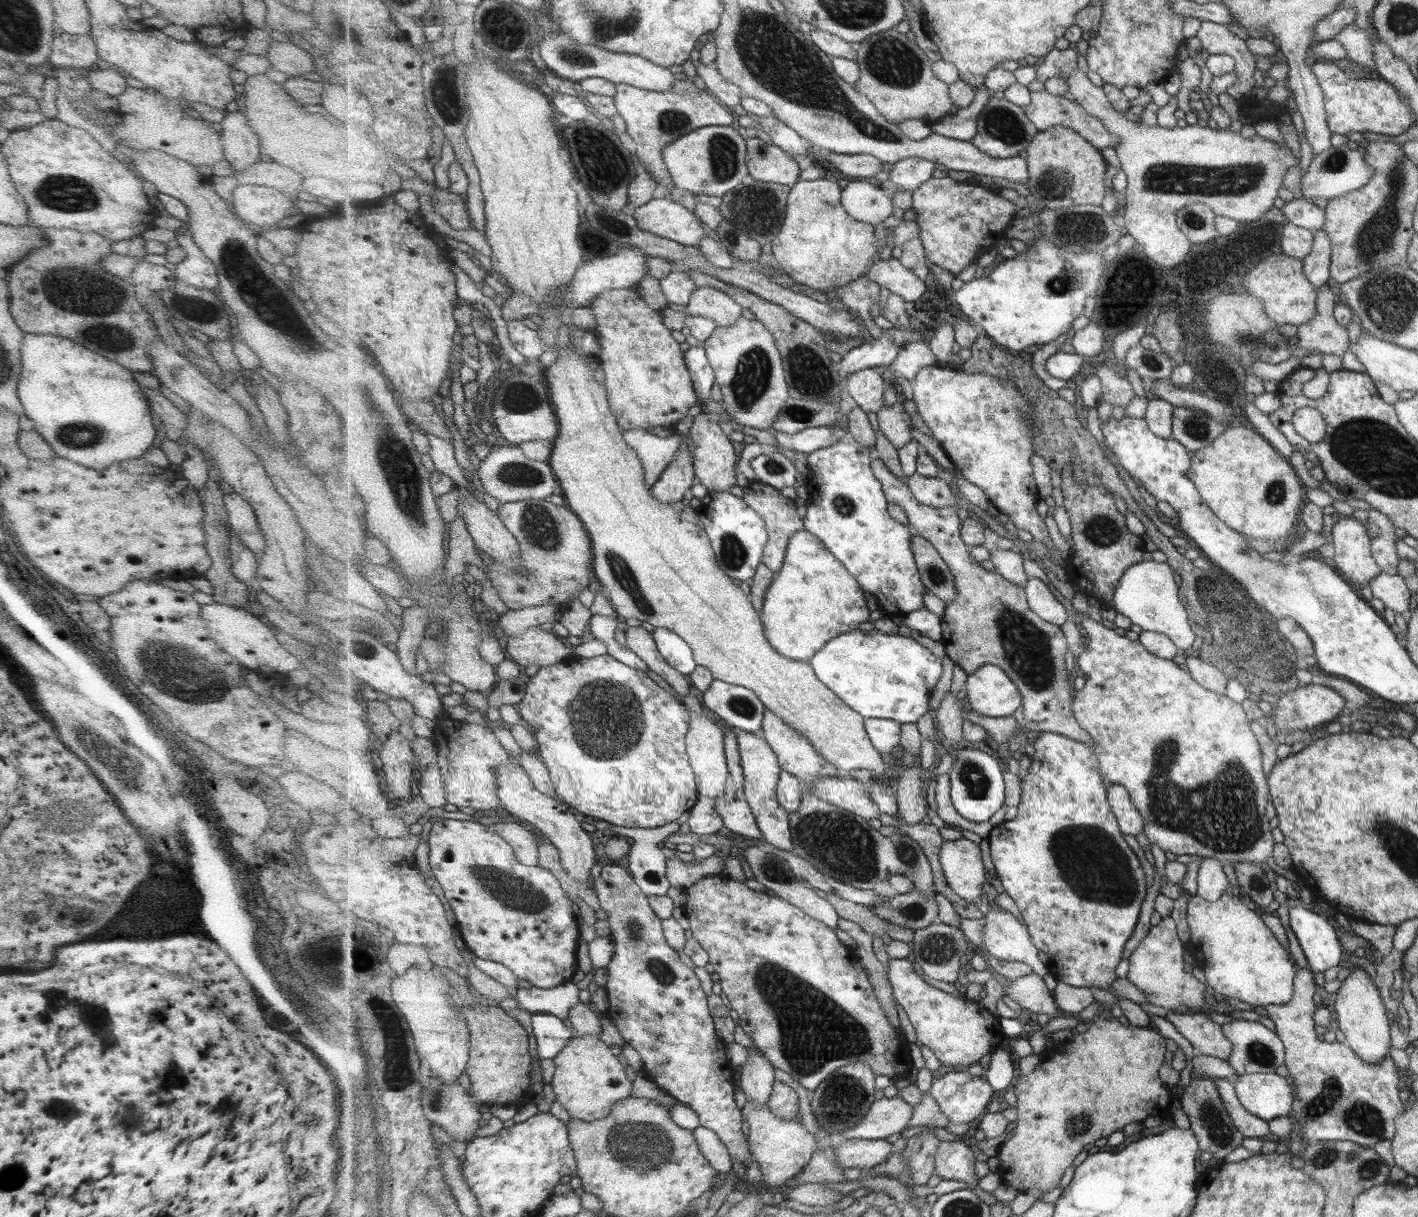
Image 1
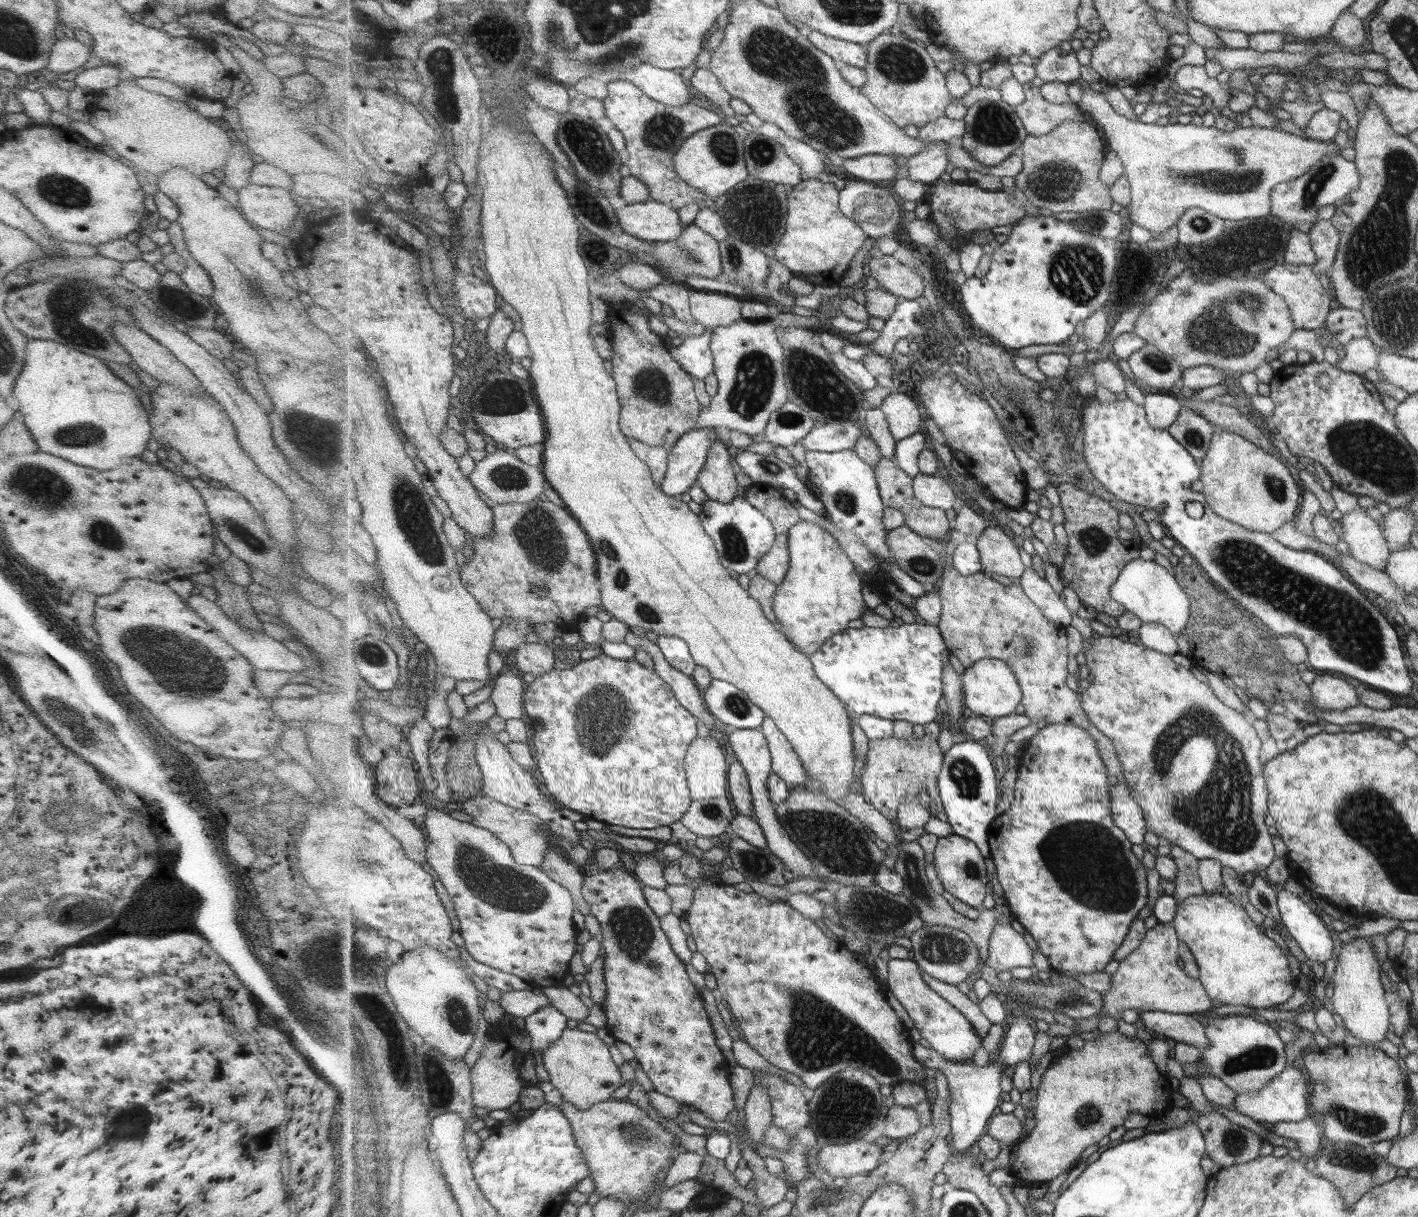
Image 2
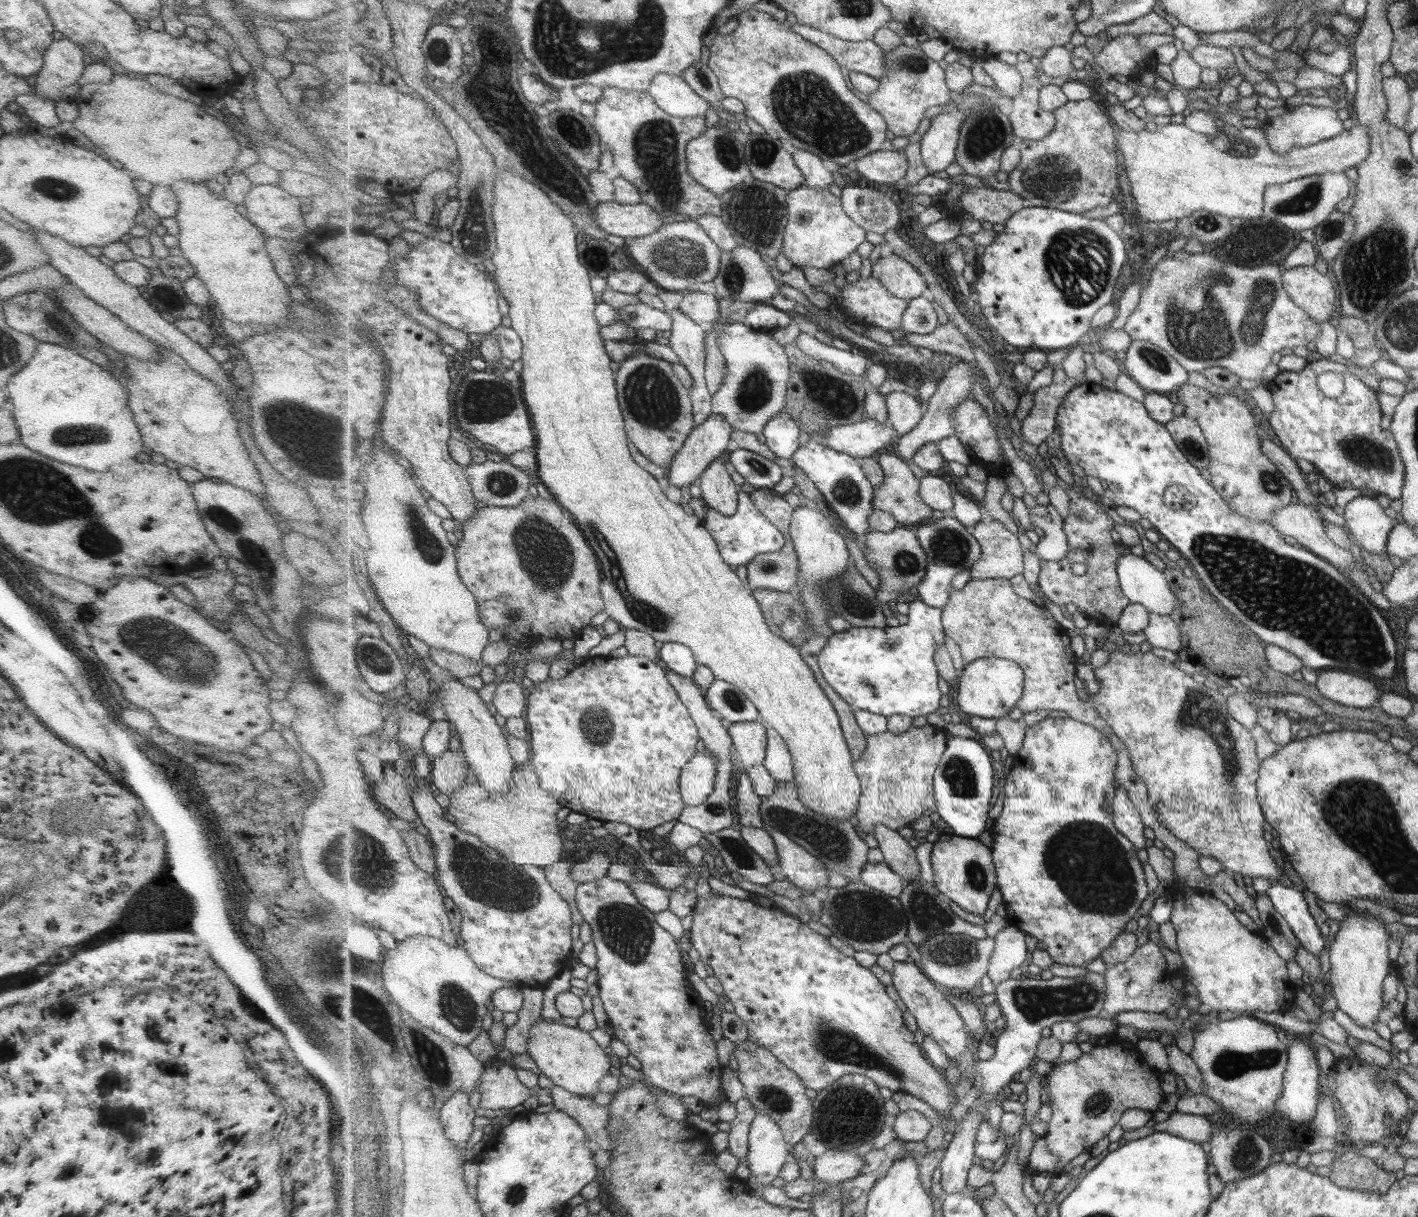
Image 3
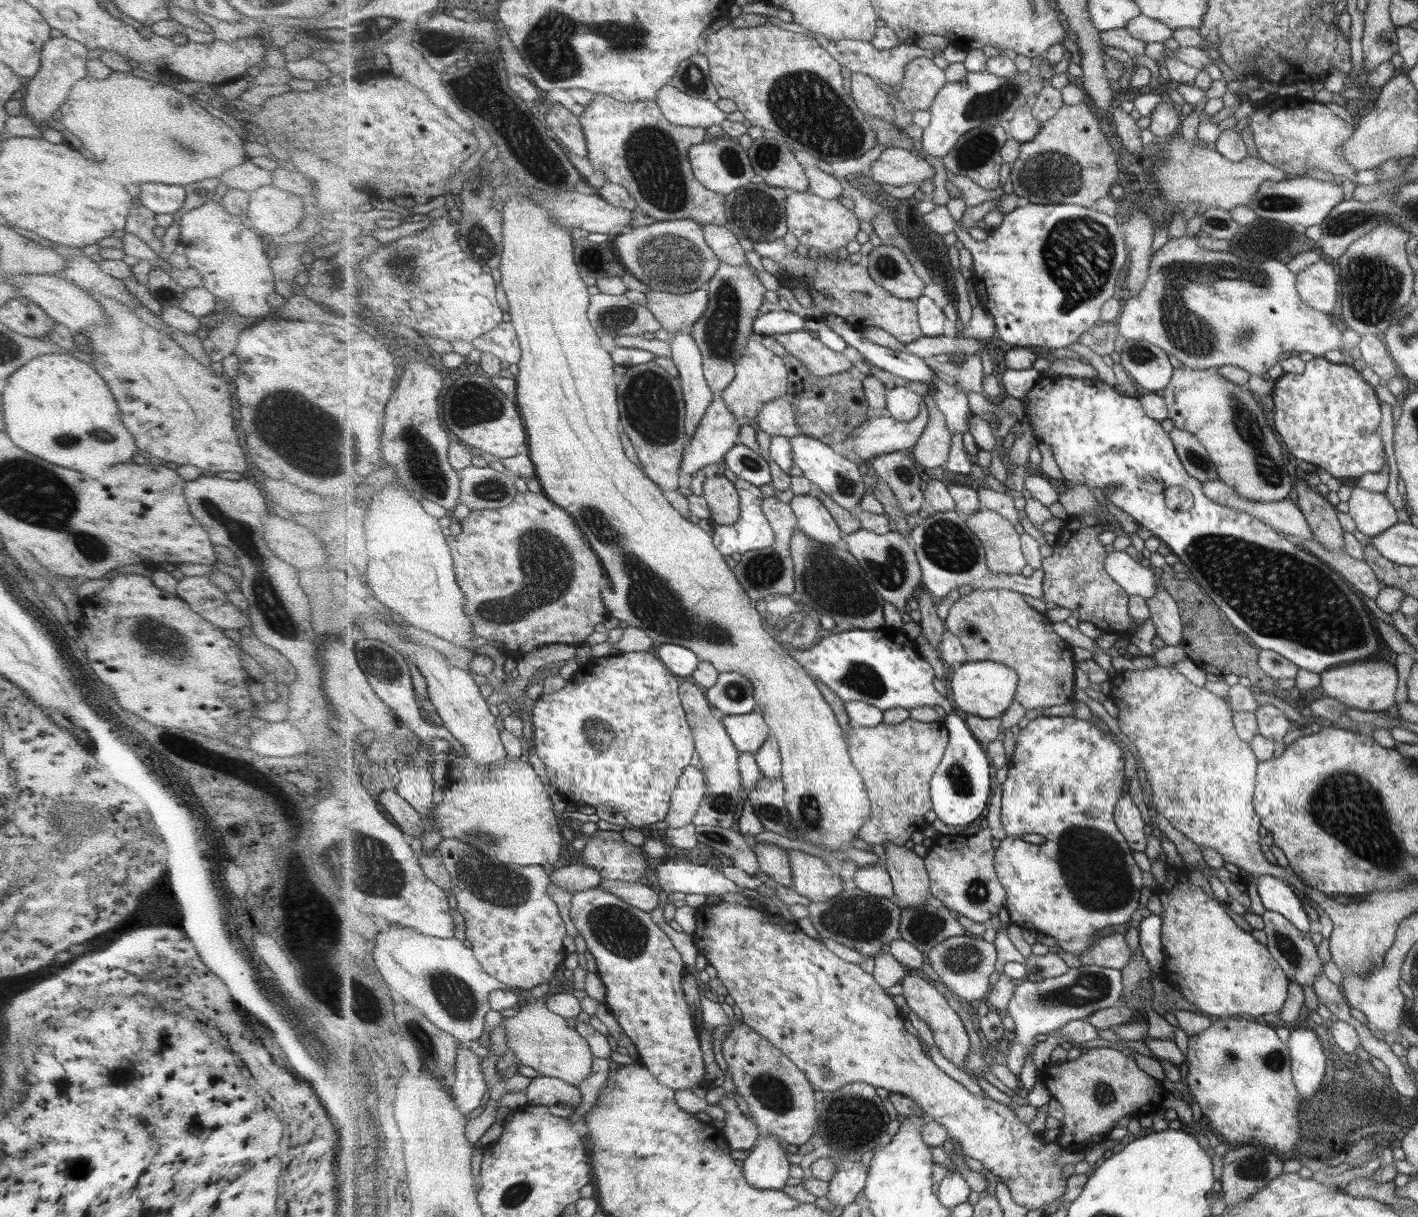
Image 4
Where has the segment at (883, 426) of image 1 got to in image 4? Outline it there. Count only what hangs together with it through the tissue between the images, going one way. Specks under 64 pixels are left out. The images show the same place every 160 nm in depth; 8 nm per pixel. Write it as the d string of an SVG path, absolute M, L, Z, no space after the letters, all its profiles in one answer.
M898 386L888 391L886 409L890 416L900 421L911 422L919 416L923 396L911 391L907 386Z

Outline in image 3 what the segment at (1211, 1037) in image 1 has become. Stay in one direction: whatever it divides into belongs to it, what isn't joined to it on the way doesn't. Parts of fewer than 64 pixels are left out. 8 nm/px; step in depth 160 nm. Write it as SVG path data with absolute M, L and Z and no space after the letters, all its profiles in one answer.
M1121 1012L1116 1014L1114 1019L1119 1026L1128 1026L1130 1028L1139 1028L1139 1030L1157 1030L1160 1034L1170 1034L1175 1036L1178 1033L1179 1019L1176 1017L1174 1021L1170 1021L1165 1014L1153 1012Z

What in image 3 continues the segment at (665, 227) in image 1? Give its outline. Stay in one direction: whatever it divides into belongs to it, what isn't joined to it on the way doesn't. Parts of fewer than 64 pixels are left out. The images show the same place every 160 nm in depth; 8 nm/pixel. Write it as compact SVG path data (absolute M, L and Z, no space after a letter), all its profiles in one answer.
M617 201L602 202L596 206L593 215L605 232L625 240L645 238L664 225L662 216L643 202L634 205Z

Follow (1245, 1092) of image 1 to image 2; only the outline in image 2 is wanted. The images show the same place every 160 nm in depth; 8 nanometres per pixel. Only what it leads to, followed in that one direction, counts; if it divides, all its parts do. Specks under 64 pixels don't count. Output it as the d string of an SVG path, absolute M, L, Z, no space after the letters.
M1298 1063L1287 1066L1277 1077L1271 1079L1270 1084L1262 1086L1257 1092L1246 1092L1235 1096L1232 1106L1237 1112L1247 1115L1251 1120L1259 1124L1269 1122L1299 1122L1307 1116L1307 1080L1305 1072L1301 1070Z

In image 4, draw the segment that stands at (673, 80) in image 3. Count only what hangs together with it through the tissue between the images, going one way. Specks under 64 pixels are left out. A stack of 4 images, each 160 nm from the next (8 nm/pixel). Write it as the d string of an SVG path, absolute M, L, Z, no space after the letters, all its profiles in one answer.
M671 84L658 92L656 102L669 123L677 126L709 128L709 126L721 126L728 120L727 114L712 100L695 98L677 90Z

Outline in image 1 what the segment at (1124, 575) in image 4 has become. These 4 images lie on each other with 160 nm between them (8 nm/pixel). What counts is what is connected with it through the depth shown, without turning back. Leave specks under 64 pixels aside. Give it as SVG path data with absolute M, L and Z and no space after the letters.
M1144 560L1131 566L1121 578L1117 586L1114 602L1110 608L1115 608L1117 613L1125 614L1134 624L1149 632L1160 632L1171 639L1171 642L1179 649L1179 652L1187 652L1191 642L1195 642L1193 632L1185 618L1184 604L1179 602L1177 596L1177 584L1174 574L1171 574L1166 562Z

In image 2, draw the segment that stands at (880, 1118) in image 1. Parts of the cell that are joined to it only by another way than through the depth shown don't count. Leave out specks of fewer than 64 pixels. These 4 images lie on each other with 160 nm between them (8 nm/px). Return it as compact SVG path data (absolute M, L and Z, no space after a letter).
M895 1103L887 1110L884 1119L883 1136L891 1139L899 1138L904 1140L917 1134L924 1126L920 1114L915 1107L899 1106Z

